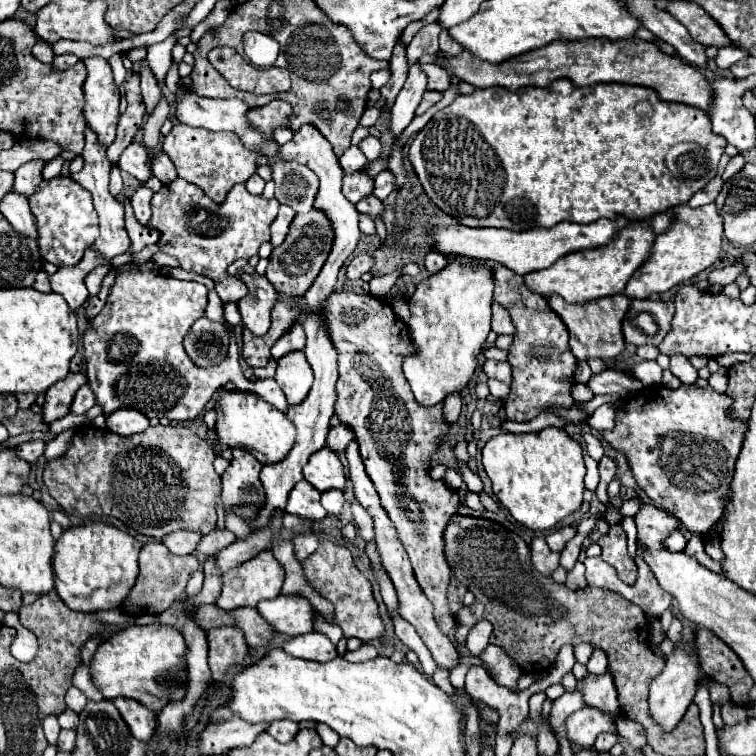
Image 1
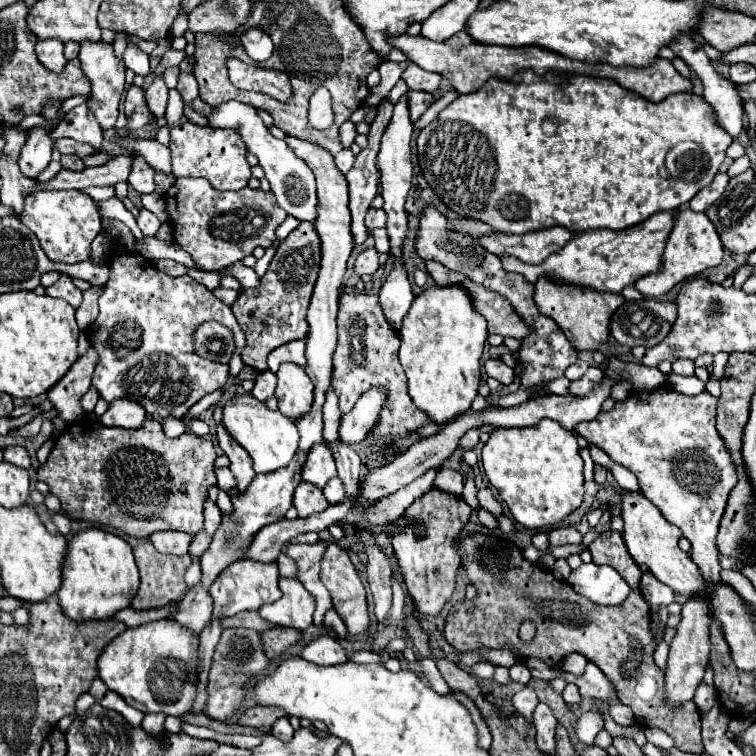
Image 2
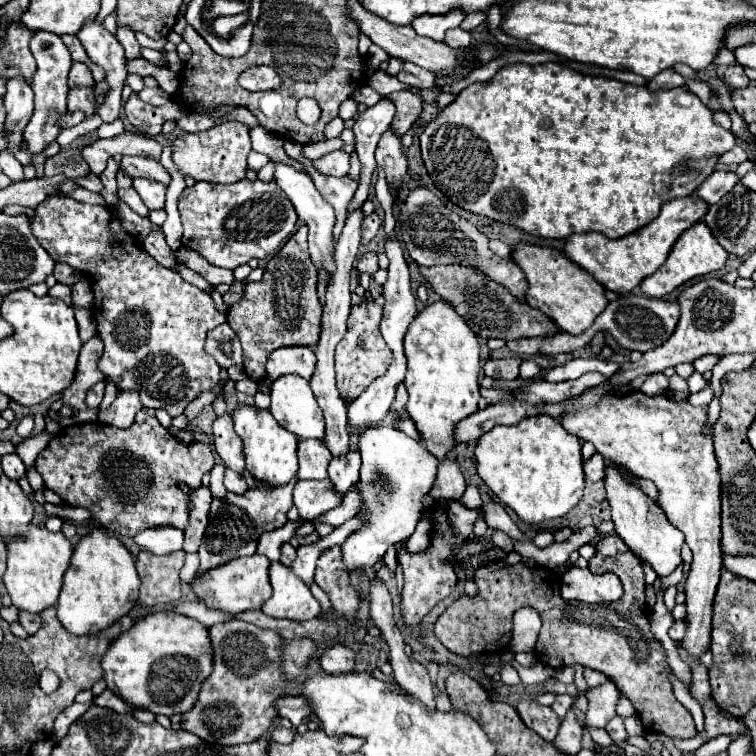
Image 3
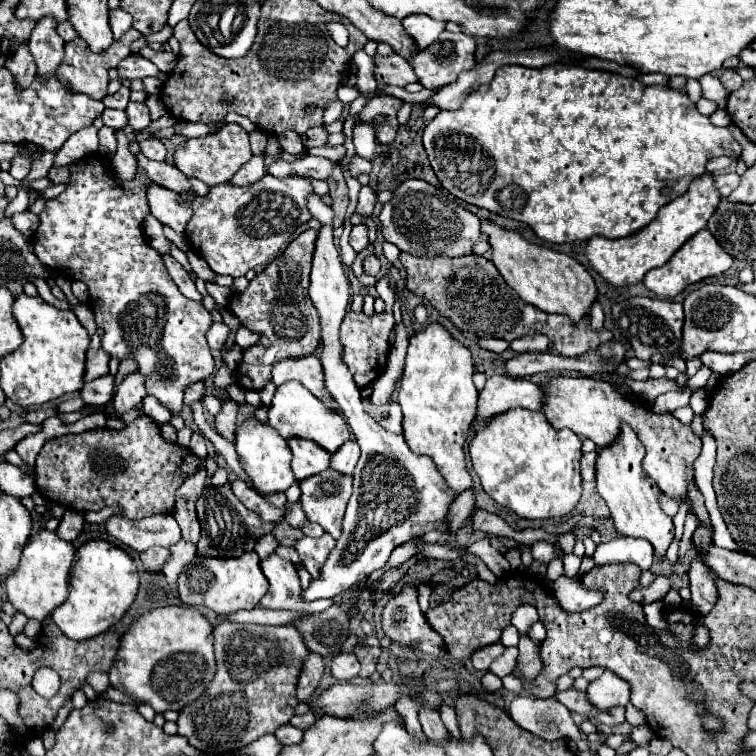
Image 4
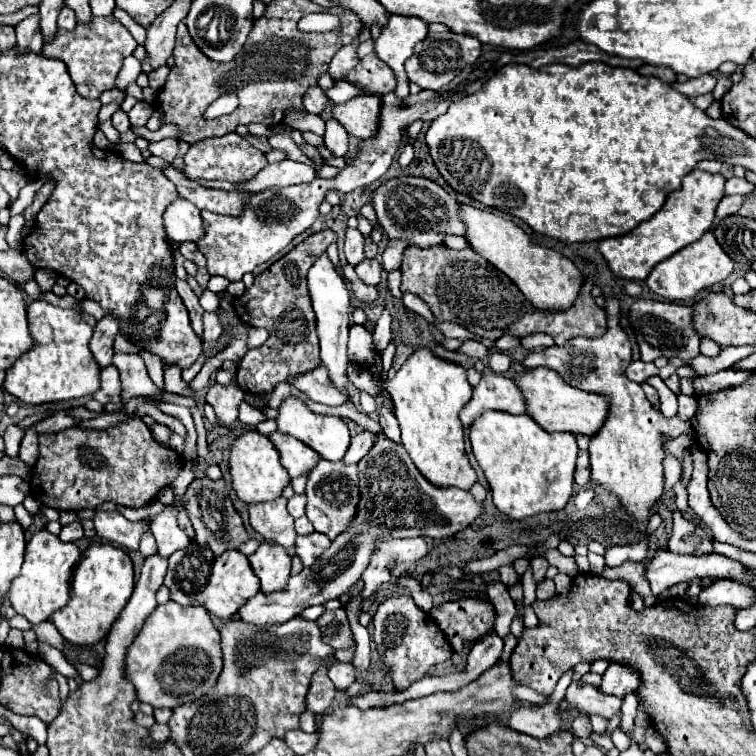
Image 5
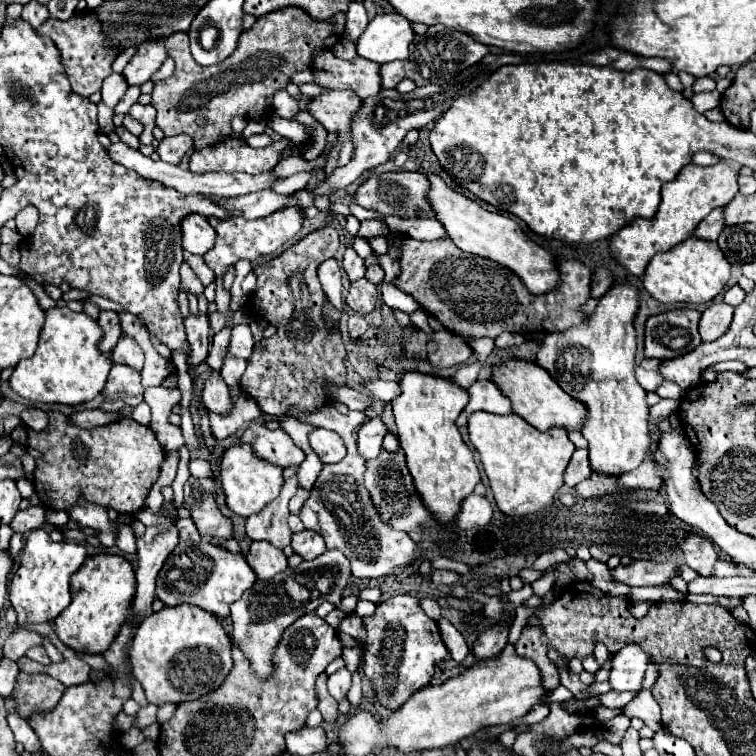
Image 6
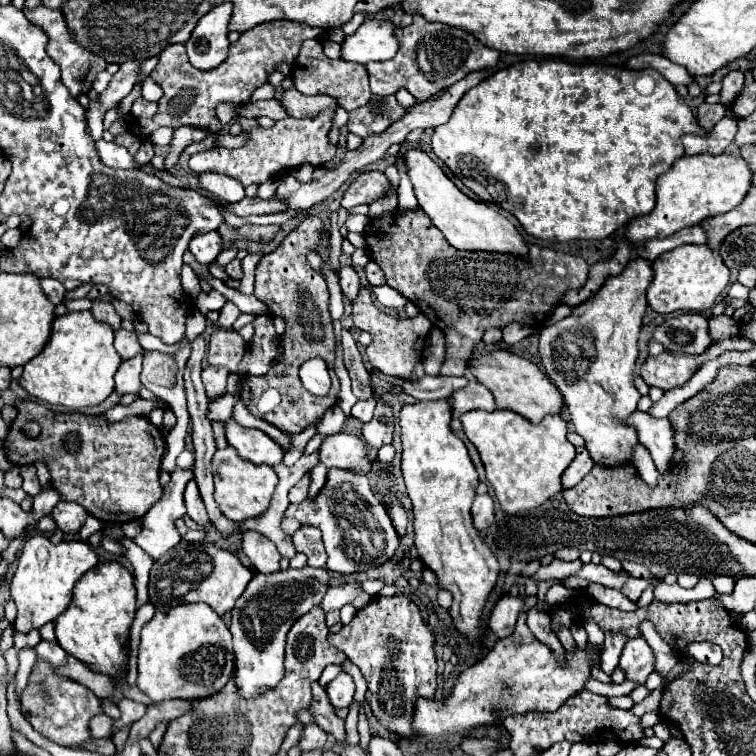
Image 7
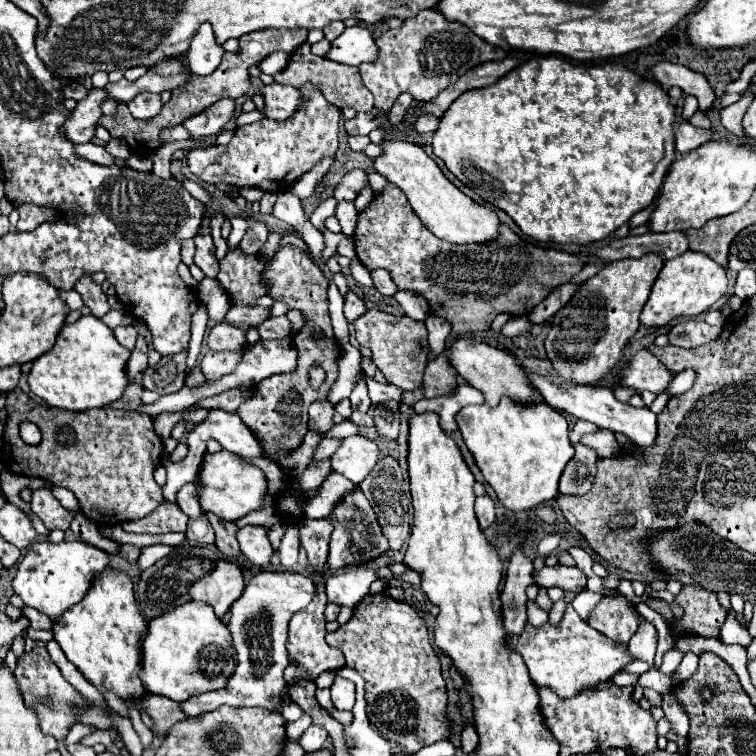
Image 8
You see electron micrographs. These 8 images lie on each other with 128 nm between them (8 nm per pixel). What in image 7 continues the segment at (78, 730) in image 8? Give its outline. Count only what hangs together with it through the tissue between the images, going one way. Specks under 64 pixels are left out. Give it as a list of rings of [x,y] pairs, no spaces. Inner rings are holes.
[[[96,714],[96,716],[90,720],[90,724],[88,724],[90,736],[92,736],[92,738],[108,738],[112,724],[114,724],[114,720],[108,718],[106,714]]]

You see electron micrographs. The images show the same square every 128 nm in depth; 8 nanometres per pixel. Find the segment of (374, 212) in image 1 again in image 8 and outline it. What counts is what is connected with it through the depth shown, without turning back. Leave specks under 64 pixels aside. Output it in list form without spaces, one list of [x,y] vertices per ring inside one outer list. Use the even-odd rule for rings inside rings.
[[[348,292],[346,302],[344,302],[344,316],[346,316],[346,320],[352,324],[352,322],[356,322],[364,312],[366,312],[364,302],[362,302],[354,292]]]

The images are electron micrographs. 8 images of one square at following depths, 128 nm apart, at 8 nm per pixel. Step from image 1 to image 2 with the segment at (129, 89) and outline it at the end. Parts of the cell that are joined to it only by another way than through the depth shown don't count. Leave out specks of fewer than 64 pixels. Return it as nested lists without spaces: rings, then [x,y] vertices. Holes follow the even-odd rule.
[[[130,86],[130,90],[126,92],[126,100],[124,100],[124,114],[128,120],[128,128],[126,130],[136,130],[142,128],[144,124],[148,124],[152,120],[152,112],[144,100],[144,90],[138,86]]]

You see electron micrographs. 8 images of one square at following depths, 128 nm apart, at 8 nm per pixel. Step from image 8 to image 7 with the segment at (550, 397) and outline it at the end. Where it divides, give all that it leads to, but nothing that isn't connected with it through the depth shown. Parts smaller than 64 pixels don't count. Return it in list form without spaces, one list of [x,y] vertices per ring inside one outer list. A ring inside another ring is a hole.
[[[636,410],[626,422],[638,432],[638,442],[650,452],[658,472],[662,476],[674,474],[678,466],[674,464],[674,432],[670,420]]]

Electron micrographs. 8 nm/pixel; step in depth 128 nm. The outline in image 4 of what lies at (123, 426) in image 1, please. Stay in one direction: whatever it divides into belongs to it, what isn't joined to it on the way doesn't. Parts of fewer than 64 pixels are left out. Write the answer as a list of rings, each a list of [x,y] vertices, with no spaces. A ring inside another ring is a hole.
[[[132,372],[128,374],[116,390],[114,396],[114,408],[118,414],[124,414],[128,410],[132,410],[138,402],[142,402],[142,398],[146,396],[146,386],[144,386],[146,378],[140,372]]]

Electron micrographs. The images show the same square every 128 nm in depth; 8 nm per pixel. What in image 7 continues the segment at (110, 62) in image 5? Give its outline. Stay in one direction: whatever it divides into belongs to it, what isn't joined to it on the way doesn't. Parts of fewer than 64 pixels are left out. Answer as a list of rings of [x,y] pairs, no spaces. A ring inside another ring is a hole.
[[[40,4],[40,6],[36,6],[36,8],[26,8],[26,6],[24,6],[22,10],[24,10],[24,14],[28,16],[28,20],[32,20],[34,24],[38,24],[38,26],[44,28],[44,32],[46,32],[46,36],[48,36],[46,52],[48,52],[48,56],[60,66],[60,70],[62,70],[62,82],[64,82],[64,86],[68,88],[68,92],[70,92],[74,98],[80,96],[80,94],[86,94],[86,92],[92,88],[96,74],[106,68],[106,62],[100,60],[100,56],[88,52],[86,48],[80,48],[80,46],[72,40],[68,28],[66,28],[66,24],[64,24],[64,16],[62,16],[60,10],[52,10],[52,8],[48,8],[48,6],[44,6],[44,4]]]

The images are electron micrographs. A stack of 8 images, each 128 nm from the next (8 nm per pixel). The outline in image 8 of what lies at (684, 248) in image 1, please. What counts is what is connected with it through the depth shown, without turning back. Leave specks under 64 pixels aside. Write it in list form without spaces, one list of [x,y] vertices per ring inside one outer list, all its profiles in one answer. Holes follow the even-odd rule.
[[[688,250],[684,256],[676,256],[664,262],[664,268],[660,270],[650,298],[640,314],[640,324],[646,328],[662,328],[680,316],[698,316],[708,312],[710,306],[726,294],[726,286],[728,278],[724,268],[720,268],[708,256]]]

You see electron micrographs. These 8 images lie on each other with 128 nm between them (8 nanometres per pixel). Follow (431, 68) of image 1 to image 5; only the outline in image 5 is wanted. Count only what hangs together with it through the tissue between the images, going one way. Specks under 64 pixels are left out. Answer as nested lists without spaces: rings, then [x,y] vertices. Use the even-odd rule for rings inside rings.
[[[376,54],[364,56],[344,76],[344,80],[356,88],[362,88],[364,92],[368,92],[372,96],[382,96],[396,88],[396,78],[392,76],[392,70],[388,66],[384,66],[384,62],[376,60]]]

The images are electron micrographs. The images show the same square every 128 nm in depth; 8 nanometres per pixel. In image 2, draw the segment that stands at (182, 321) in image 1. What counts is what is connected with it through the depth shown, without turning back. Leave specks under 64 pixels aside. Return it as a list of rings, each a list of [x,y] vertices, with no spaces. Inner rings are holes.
[[[112,254],[108,266],[110,278],[100,296],[100,314],[88,328],[90,342],[100,354],[92,384],[104,400],[130,398],[142,406],[154,400],[154,414],[182,418],[202,396],[222,388],[228,380],[228,366],[204,360],[194,350],[194,332],[208,320],[216,320],[232,330],[236,350],[229,372],[231,376],[240,373],[245,366],[241,352],[246,339],[230,306],[222,304],[190,276],[172,278],[140,254]],[[160,364],[162,374],[158,372]],[[266,370],[266,372],[262,372],[262,374],[258,376],[258,382],[256,382],[252,394],[254,394],[258,400],[266,400],[266,398],[274,396],[274,388],[276,388],[276,374],[272,374],[270,370]]]

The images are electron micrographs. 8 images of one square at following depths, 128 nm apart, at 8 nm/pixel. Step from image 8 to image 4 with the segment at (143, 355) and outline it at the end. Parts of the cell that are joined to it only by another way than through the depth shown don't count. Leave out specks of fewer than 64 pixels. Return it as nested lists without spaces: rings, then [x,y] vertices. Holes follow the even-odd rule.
[[[106,374],[106,376],[100,376],[92,382],[86,382],[80,396],[84,398],[84,402],[88,406],[104,406],[112,400],[114,396],[114,376],[112,374]]]

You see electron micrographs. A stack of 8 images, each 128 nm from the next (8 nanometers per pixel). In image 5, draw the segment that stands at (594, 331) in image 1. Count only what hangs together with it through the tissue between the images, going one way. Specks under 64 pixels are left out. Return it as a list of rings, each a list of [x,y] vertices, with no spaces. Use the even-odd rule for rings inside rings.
[[[458,202],[458,210],[460,220],[466,226],[464,236],[468,240],[468,246],[482,258],[486,258],[490,264],[500,268],[520,288],[520,292],[524,292],[524,296],[528,296],[528,300],[536,304],[536,308],[564,308],[564,304],[572,304],[576,292],[580,290],[580,280],[584,280],[572,260],[550,248],[534,244],[524,234],[524,230],[508,218],[474,208],[464,202]]]

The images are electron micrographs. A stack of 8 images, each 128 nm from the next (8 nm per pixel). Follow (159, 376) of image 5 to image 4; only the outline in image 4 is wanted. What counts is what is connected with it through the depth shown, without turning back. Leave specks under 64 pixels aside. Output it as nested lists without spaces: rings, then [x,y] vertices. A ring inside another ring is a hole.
[[[127,358],[121,361],[118,373],[115,376],[114,394],[116,393],[118,384],[126,377],[127,374],[137,370],[137,362],[133,358]]]

